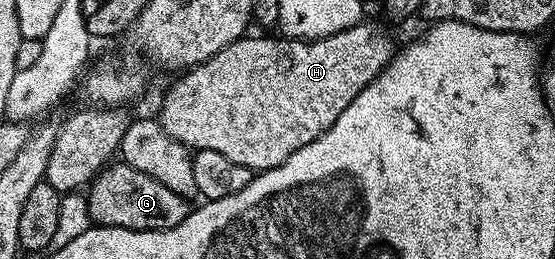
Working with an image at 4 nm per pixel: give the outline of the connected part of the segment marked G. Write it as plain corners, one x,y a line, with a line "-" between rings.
123,161
105,166
92,179
86,196
91,222
104,229
121,227
135,231
161,231
186,221
190,210
189,200
166,189
162,181
154,181
154,177
146,177
146,173
134,169

